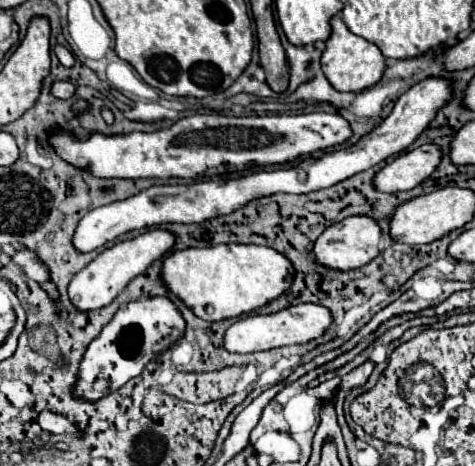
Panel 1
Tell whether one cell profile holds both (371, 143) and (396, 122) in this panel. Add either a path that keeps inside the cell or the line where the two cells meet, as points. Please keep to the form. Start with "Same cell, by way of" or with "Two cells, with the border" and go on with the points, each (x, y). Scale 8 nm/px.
Same cell, by way of (389, 137)

